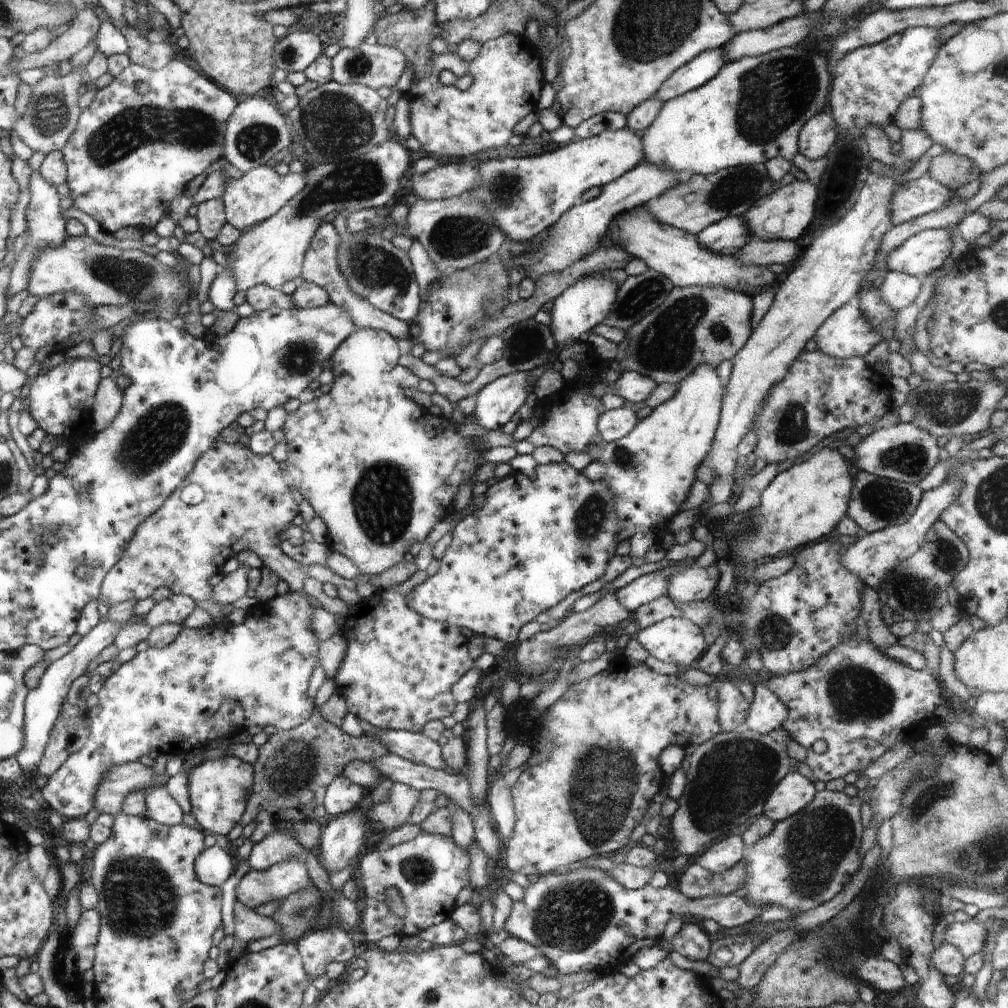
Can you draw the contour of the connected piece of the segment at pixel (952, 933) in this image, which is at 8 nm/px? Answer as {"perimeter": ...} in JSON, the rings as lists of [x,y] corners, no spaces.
{"perimeter":[[[950,920],[944,931],[943,942],[958,947],[961,949],[963,957],[968,958],[974,953],[984,950],[988,925],[974,921],[956,923]]]}

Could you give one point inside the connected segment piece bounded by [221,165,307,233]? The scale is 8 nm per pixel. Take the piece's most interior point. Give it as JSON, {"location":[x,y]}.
{"location":[257,195]}

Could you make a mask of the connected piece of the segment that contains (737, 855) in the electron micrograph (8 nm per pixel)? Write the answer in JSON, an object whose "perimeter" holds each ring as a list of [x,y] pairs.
{"perimeter":[[[740,835],[723,836],[708,846],[697,863],[712,874],[724,872],[744,860],[746,850],[746,844]]]}

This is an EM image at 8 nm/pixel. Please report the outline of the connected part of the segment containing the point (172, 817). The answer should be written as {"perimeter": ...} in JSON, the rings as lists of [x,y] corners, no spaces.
{"perimeter":[[[150,783],[145,796],[147,805],[146,817],[168,826],[182,823],[182,809],[174,798],[170,796],[165,783]]]}

